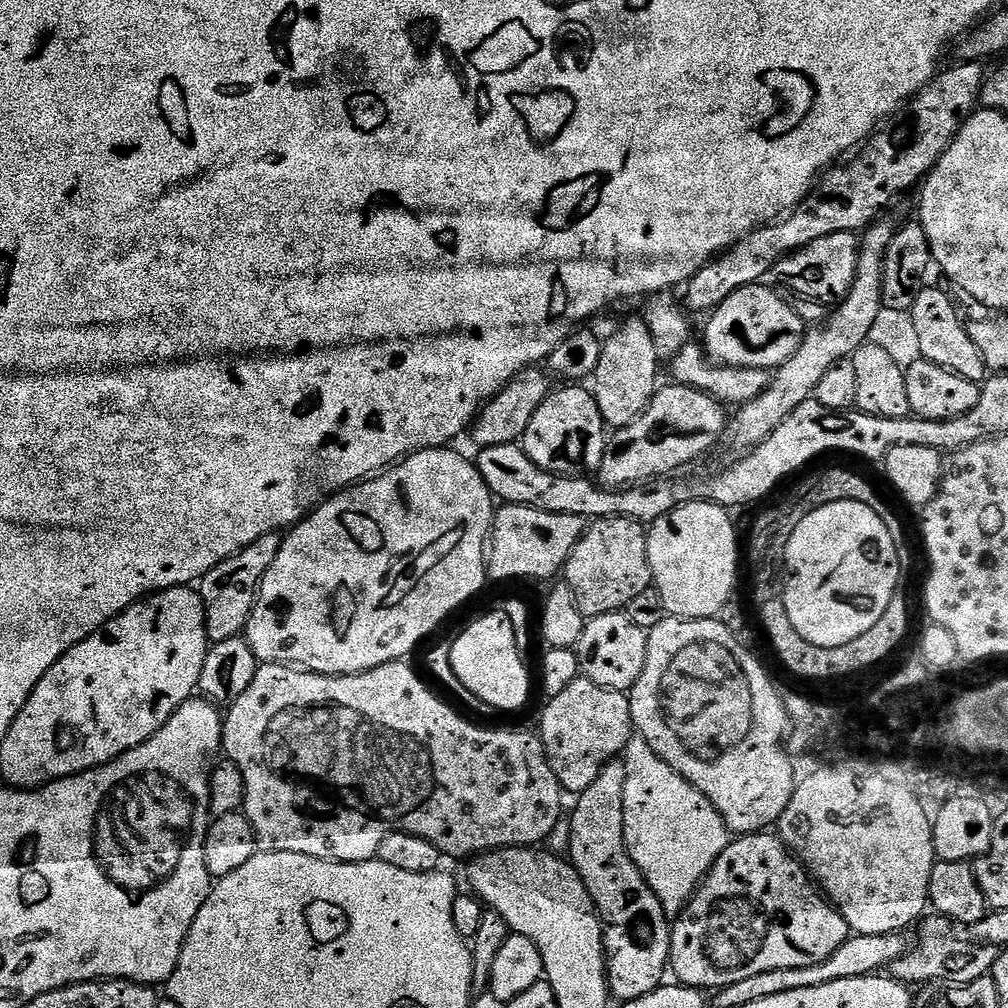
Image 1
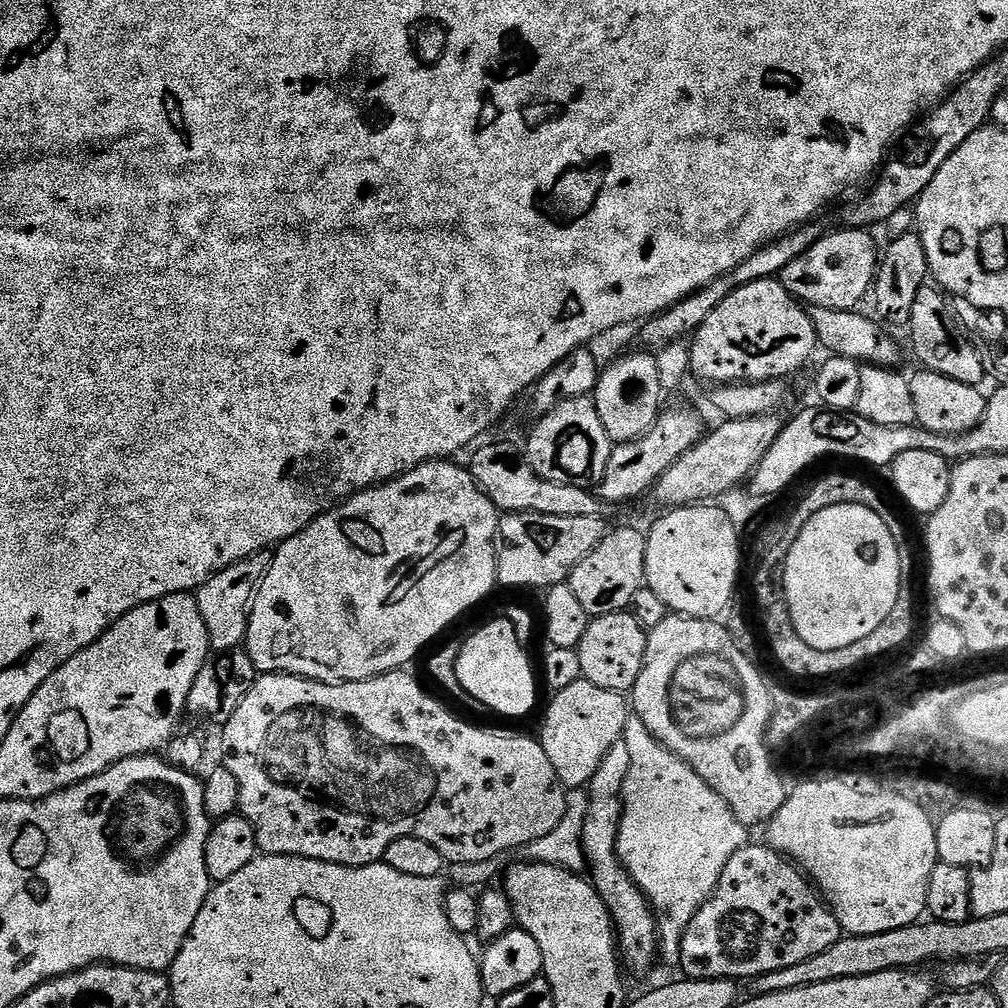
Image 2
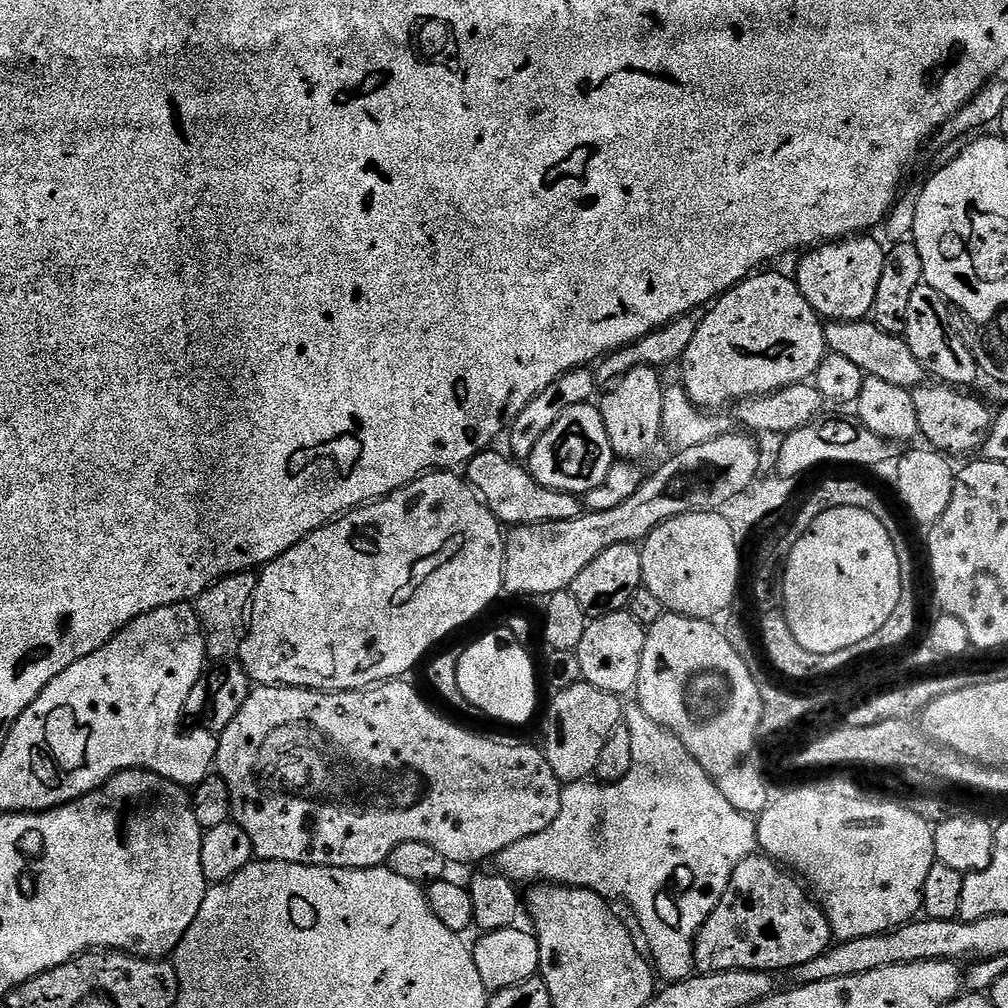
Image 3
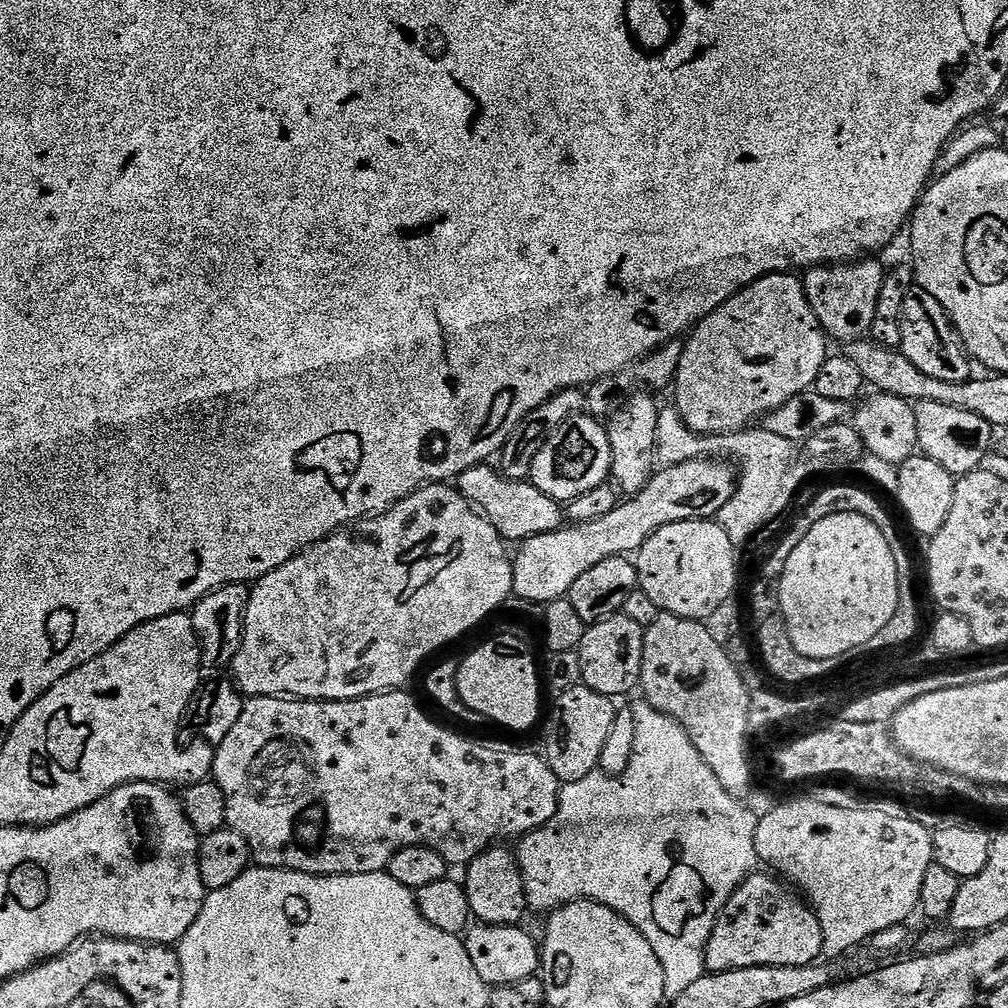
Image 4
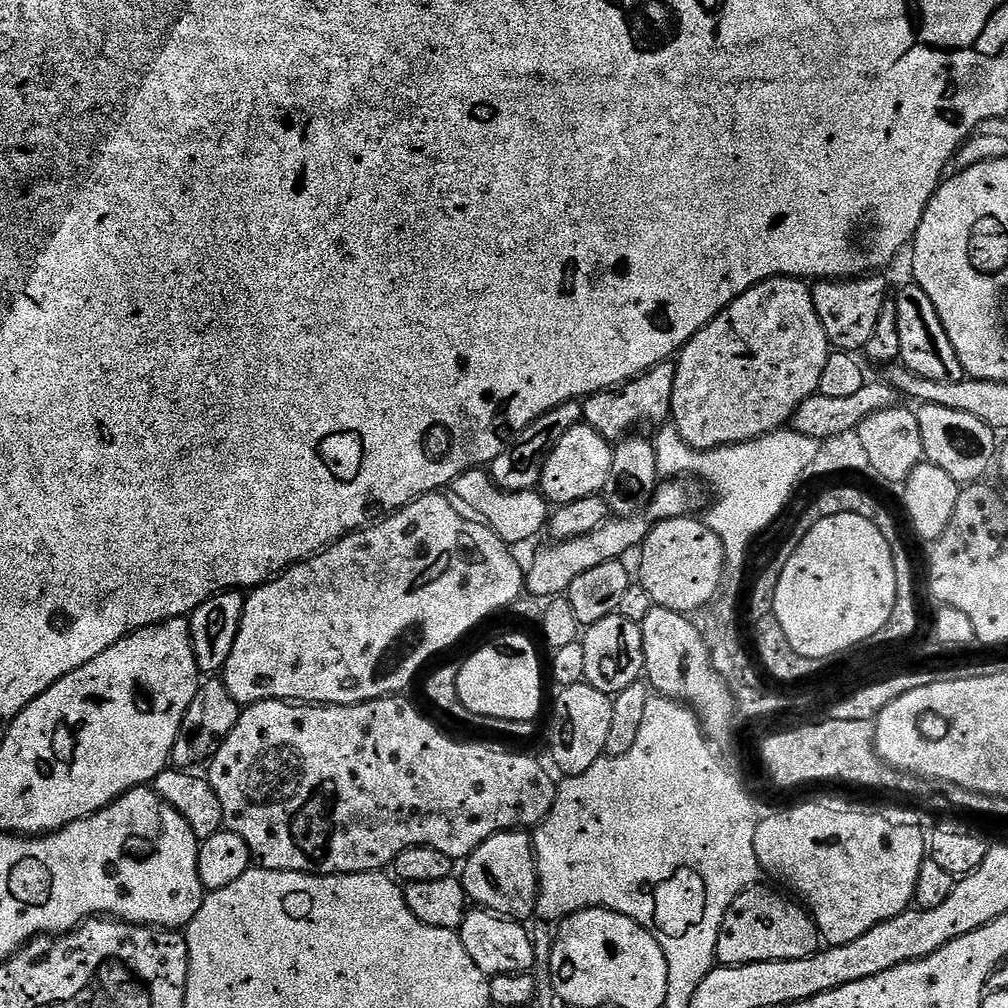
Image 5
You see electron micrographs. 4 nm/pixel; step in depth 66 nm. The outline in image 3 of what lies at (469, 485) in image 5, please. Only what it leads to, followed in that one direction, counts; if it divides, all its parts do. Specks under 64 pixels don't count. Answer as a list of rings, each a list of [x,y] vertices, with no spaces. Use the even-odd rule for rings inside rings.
[[[496,451],[480,452],[473,460],[469,460],[466,465],[466,479],[501,525],[570,522],[582,514],[581,497],[544,488],[529,474],[523,463],[509,458],[503,451]]]

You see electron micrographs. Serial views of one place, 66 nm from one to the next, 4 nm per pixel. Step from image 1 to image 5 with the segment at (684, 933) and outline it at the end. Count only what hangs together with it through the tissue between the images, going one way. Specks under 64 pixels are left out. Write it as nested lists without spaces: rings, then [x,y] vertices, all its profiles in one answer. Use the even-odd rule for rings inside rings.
[[[760,887],[748,888],[730,906],[718,934],[716,959],[721,965],[797,960],[814,955],[821,947],[822,937],[816,921],[795,899],[787,900],[772,888]]]

